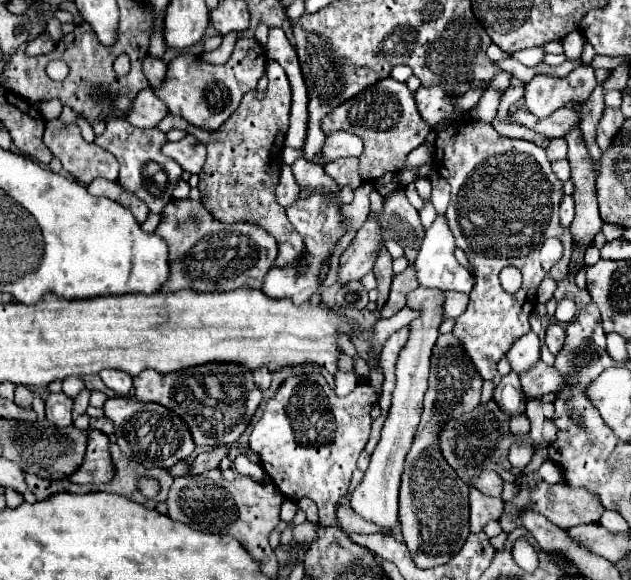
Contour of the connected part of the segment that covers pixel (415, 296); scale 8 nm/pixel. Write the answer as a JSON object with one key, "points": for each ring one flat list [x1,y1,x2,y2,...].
{"points":[[418,287,408,295,408,307,418,311,420,317,416,317,410,327,410,337,406,345,402,347,398,361,396,361,396,389,392,393,392,407,388,413,388,419,382,427,382,439,376,445,370,465,364,473,362,483,356,487,354,493,350,493,350,505,352,509,380,525,394,529,398,525,398,489,400,489,400,477,404,471,404,459,408,455,408,449,412,445,416,427,420,423,422,415,422,399,428,389,428,371,430,371,430,355,432,347,439,336,439,326,442,324,444,291,430,289,430,287]]}

